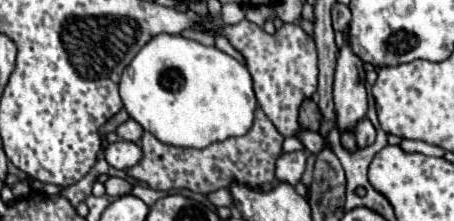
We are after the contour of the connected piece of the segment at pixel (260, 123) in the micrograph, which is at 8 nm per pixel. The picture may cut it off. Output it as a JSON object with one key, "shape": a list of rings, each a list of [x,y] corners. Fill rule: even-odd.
{"shape":[[[256,110],[254,126],[248,134],[238,138],[228,138],[224,142],[210,144],[202,150],[196,148],[174,148],[162,144],[150,132],[144,132],[140,138],[142,160],[128,168],[126,174],[134,180],[150,184],[154,190],[172,190],[188,188],[192,192],[208,194],[220,188],[228,188],[234,180],[254,188],[272,188],[274,184],[274,164],[276,164],[276,128],[266,118],[262,110]]]}

